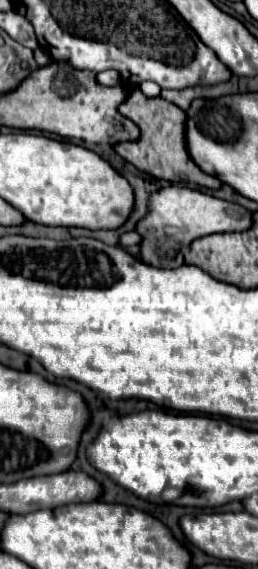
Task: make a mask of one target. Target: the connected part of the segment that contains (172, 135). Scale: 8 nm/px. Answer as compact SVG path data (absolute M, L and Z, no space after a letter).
M136 87L136 89L132 89L132 93L124 101L124 105L120 107L120 113L124 117L132 119L140 127L140 133L142 133L142 137L136 143L120 143L120 145L114 147L120 157L124 157L134 167L138 167L140 171L144 171L144 173L148 173L156 179L180 183L186 175L188 183L196 183L196 185L208 187L208 189L220 189L222 187L222 181L218 177L204 173L192 161L192 157L188 153L188 147L186 147L186 119L188 117L180 107L176 107L174 103L164 101L162 97L148 99Z

